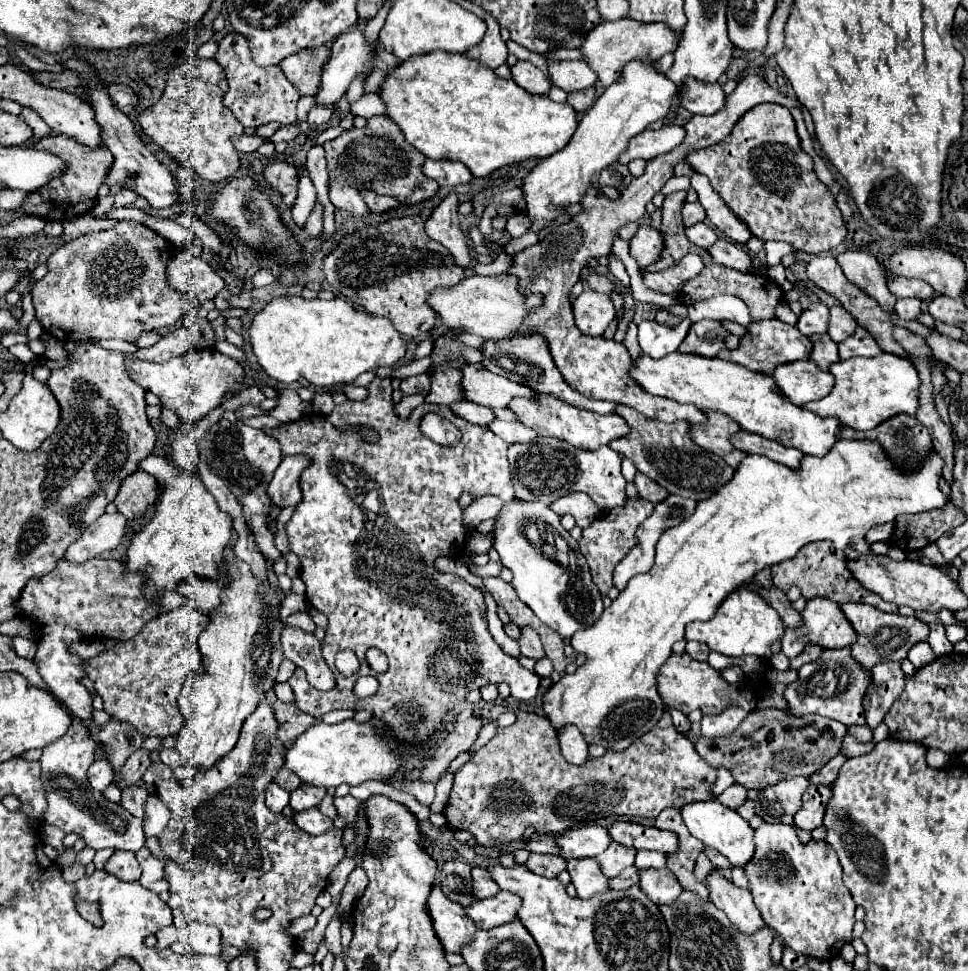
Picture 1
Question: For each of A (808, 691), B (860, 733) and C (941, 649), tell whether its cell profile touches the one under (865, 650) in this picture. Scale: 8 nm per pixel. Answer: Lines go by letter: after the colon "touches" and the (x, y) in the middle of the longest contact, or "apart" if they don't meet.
A: touches (857, 662)
B: apart
C: touches (929, 632)

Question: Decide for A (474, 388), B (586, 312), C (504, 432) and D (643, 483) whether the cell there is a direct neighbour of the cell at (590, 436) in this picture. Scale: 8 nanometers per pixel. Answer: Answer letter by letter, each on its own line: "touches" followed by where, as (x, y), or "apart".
A: touches (523, 398)
B: apart
C: touches (528, 427)
D: apart

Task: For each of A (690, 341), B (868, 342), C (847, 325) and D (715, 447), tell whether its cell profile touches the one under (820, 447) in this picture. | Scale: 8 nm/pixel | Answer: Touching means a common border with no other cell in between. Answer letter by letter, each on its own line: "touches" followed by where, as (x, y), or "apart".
A: touches (699, 354)
B: apart
C: apart
D: touches (726, 416)

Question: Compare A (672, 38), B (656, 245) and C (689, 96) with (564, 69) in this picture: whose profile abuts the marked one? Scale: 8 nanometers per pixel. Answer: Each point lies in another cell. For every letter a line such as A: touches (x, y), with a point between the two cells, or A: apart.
A: touches (592, 70)
B: apart
C: apart

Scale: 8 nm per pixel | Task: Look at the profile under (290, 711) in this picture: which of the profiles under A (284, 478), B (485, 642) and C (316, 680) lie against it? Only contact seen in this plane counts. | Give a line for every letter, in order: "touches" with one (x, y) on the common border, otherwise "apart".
A: apart
B: touches (306, 711)
C: apart

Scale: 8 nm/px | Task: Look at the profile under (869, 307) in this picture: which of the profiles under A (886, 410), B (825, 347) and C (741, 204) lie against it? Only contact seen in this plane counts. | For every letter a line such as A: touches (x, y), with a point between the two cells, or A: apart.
A: touches (896, 354)
B: apart
C: touches (821, 253)

